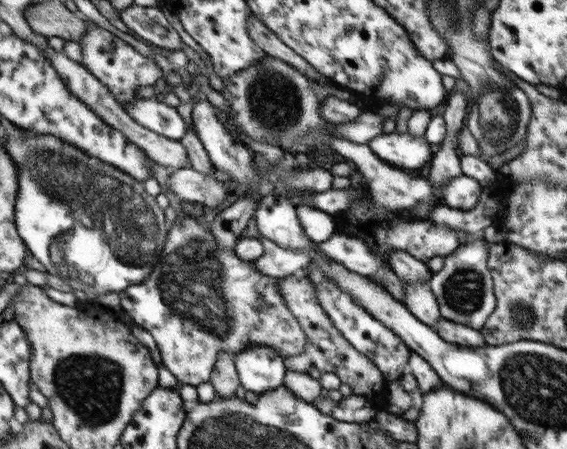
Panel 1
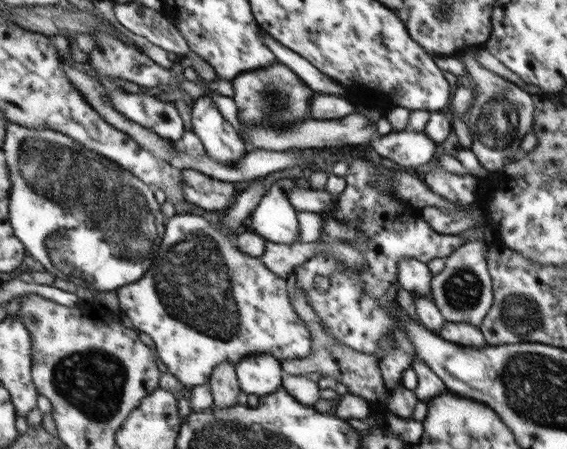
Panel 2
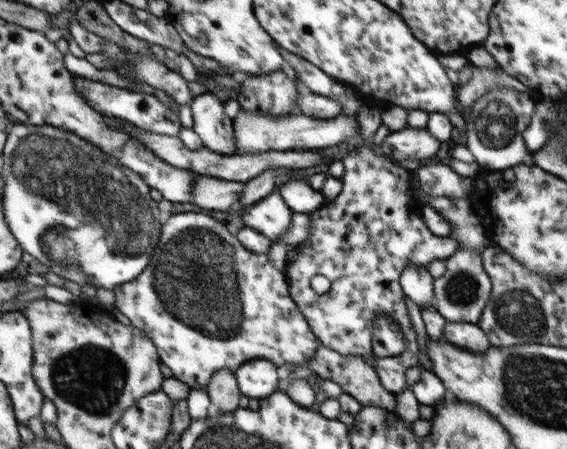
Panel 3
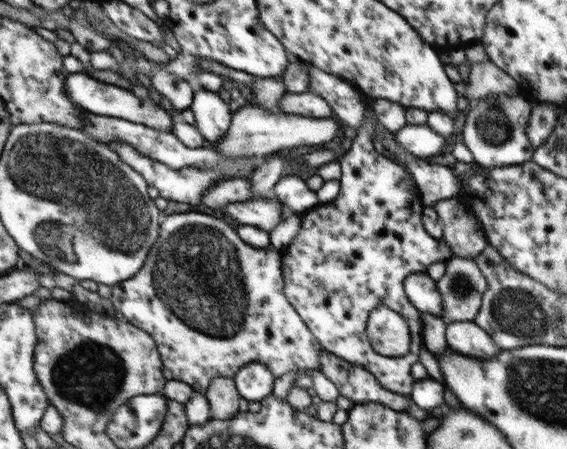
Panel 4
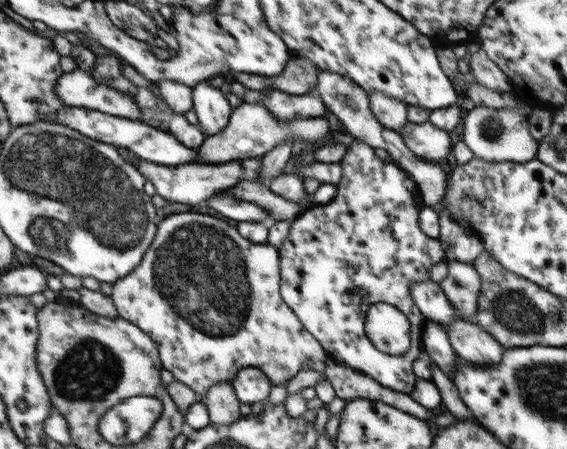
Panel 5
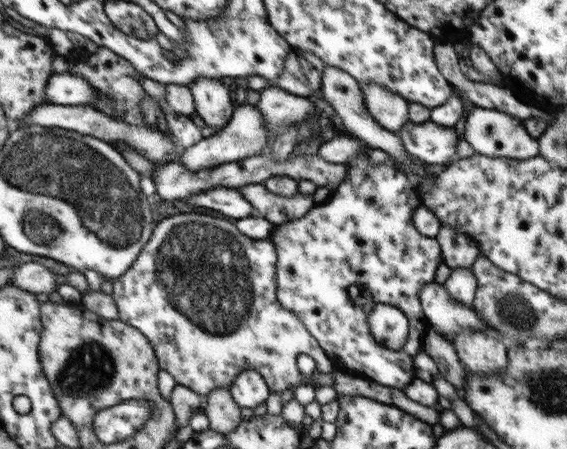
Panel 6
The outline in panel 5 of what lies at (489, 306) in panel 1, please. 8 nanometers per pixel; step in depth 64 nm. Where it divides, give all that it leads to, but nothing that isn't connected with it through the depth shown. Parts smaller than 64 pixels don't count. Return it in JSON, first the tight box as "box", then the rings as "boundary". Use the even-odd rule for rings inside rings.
{"box":[439,262,482,318],"boundary":[[[447,262],[448,276],[439,283],[446,293],[448,301],[460,313],[460,317],[474,318],[477,313],[478,295],[482,289],[482,280],[473,264]]]}

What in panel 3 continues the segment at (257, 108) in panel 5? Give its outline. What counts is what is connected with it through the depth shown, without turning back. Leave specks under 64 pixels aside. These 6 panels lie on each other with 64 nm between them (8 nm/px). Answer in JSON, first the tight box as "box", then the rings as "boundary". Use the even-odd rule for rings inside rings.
{"box":[233,110,362,155],"boundary":[[[240,110],[233,121],[233,126],[237,155],[299,149],[316,151],[344,141],[348,142],[350,138],[356,135],[362,136],[358,119],[342,116],[342,114],[333,119],[317,119],[299,113],[290,113],[284,117],[266,117],[262,113]]]}

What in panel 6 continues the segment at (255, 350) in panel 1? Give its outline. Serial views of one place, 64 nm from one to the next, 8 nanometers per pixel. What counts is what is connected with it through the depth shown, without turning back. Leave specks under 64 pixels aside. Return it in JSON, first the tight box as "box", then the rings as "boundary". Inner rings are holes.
{"box":[229,370,271,408],"boundary":[[[256,370],[240,372],[229,390],[240,408],[256,408],[258,404],[265,403],[271,393],[266,380]]]}

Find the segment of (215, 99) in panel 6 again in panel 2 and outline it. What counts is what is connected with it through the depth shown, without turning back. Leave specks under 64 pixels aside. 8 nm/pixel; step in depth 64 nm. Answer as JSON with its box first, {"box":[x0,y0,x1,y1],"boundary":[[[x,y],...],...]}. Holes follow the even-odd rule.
{"box":[190,97,248,163],"boundary":[[[212,97],[190,100],[191,131],[202,141],[204,150],[218,163],[234,163],[248,153],[234,126],[224,119]]]}

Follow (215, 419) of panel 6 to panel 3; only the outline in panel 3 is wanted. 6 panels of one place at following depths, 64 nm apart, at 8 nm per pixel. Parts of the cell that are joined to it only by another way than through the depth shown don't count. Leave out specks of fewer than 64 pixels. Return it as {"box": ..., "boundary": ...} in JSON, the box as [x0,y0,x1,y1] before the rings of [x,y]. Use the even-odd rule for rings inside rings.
{"box":[206,370,241,414],"boundary":[[[216,370],[206,387],[215,413],[226,414],[239,407],[241,396],[235,372],[232,370]]]}

